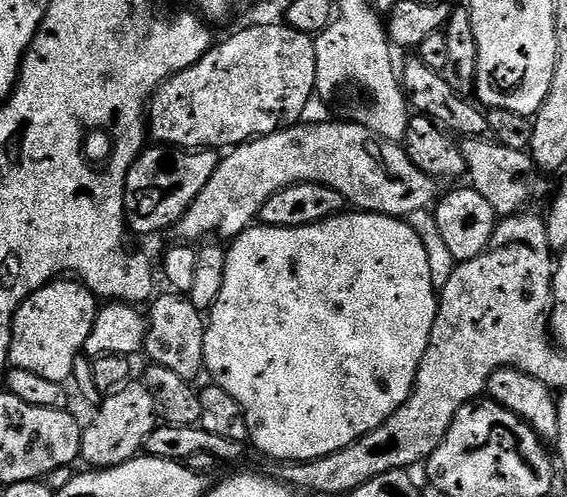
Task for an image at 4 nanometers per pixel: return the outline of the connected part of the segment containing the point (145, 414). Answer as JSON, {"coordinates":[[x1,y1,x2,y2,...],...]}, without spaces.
{"coordinates":[[130,382,124,388,108,393,99,405,97,417,84,425,81,434,82,461,86,460,90,469,114,468,133,459,144,449,147,438,158,427,159,417,155,402,144,383]]}

